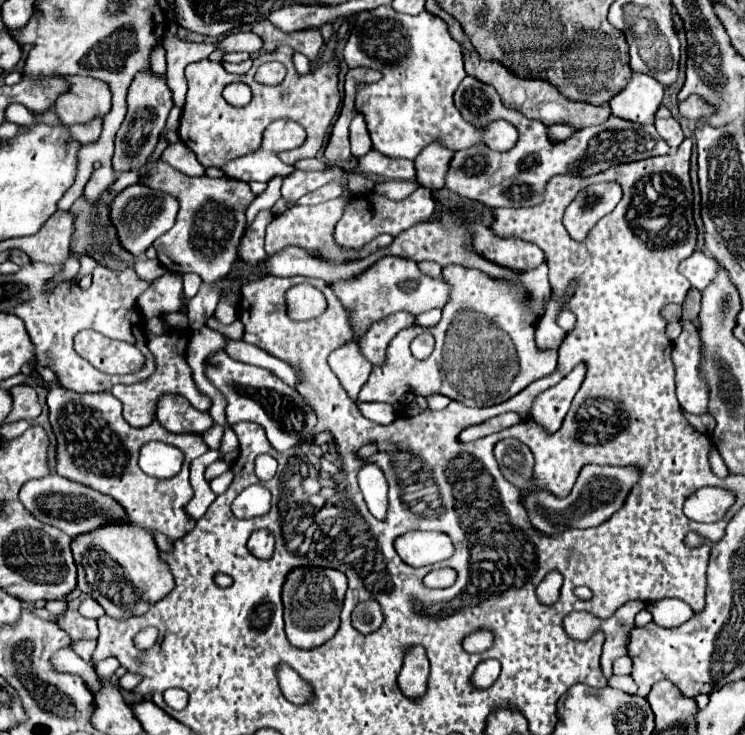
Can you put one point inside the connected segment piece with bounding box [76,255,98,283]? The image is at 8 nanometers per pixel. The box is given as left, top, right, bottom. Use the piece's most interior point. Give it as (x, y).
(88, 264)

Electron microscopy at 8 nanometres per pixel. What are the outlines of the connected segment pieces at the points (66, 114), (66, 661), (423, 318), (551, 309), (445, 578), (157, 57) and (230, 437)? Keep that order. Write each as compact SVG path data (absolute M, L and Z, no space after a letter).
M69 76L71 90L59 96L55 112L63 124L87 124L111 110L109 84L91 76Z
M71 645L57 651L51 658L51 665L59 672L80 675L94 694L99 692L101 687L93 663L81 660Z
M429 310L425 314L417 314L415 323L419 326L435 326L441 318L441 310Z
M551 298L547 304L545 316L535 326L535 344L539 350L557 350L559 344L563 342L565 332L555 324L555 316L559 310L561 310L561 304L555 298Z
M441 568L441 570L433 570L425 576L425 584L429 588L447 588L455 582L457 578L457 572L451 570L451 568Z
M155 48L155 52L151 54L151 72L159 78L165 78L167 62L165 62L165 50L163 48Z
M225 428L225 434L223 434L223 440L221 440L221 454L227 454L227 452L233 452L239 448L239 440L235 436L235 432L231 428Z

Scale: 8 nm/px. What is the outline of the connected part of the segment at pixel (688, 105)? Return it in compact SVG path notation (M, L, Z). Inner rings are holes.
M691 96L691 100L681 102L681 104L679 104L679 110L681 110L681 114L683 114L685 118L689 118L689 120L699 120L701 116L713 112L711 106L705 106L705 102L699 100L697 96Z

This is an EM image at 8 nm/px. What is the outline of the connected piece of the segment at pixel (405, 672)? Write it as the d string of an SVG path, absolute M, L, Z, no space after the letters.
M415 646L411 652L407 652L403 660L403 668L399 672L399 688L401 692L417 700L427 690L427 678L429 678L429 660L425 656L425 650L421 646Z

